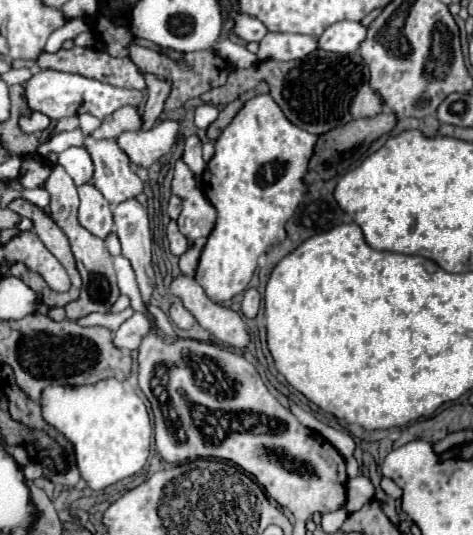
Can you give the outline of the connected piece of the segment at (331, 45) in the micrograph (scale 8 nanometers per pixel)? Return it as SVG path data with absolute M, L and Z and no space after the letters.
M337 22L325 30L319 38L319 48L341 54L357 54L361 42L367 38L367 26L361 22Z

